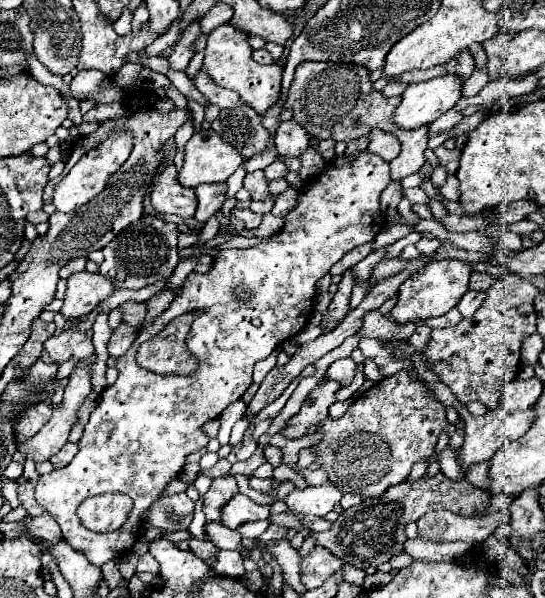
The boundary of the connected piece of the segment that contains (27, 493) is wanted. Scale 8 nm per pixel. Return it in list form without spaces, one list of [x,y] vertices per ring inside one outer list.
[[[24,465],[24,473],[20,477],[20,483],[18,483],[18,499],[20,499],[20,505],[28,511],[28,515],[42,515],[44,509],[36,503],[34,499],[34,487],[36,487],[36,481],[38,481],[38,473],[36,473],[36,467],[34,465]]]

